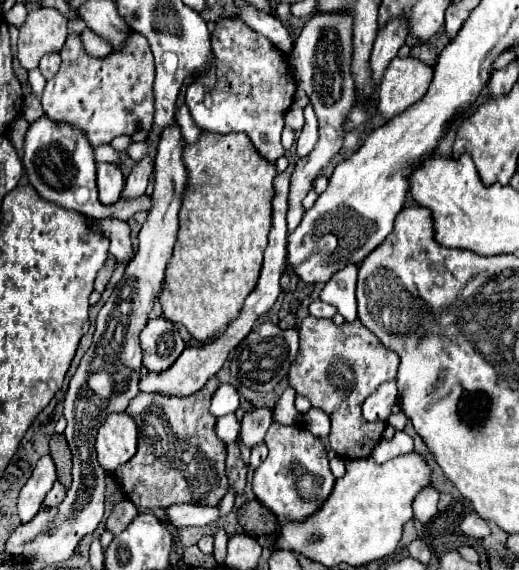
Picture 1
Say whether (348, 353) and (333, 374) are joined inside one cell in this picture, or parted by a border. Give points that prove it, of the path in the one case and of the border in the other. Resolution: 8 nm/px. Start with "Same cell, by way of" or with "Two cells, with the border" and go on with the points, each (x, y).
Same cell, by way of (339, 363)

